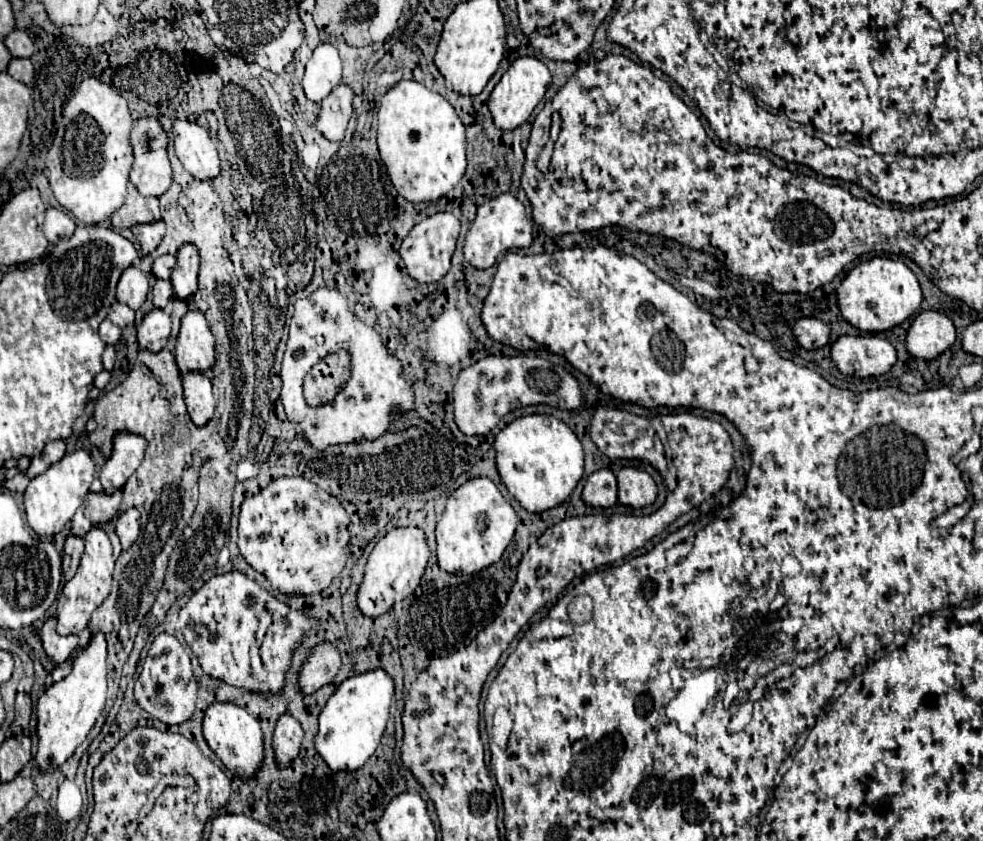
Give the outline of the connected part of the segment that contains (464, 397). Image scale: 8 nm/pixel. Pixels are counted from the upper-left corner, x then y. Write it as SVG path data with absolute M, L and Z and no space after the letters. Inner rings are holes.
M487 356L465 368L453 388L455 422L467 436L489 434L509 411L521 404L549 404L561 410L561 400L571 400L569 410L581 410L585 404L581 384L565 368L537 356Z

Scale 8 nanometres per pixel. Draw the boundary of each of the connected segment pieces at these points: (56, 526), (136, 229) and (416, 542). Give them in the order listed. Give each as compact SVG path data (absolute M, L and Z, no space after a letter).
M75 450L71 454L65 454L45 474L33 478L23 496L29 526L39 536L55 536L59 530L65 528L67 522L71 522L83 498L87 496L93 478L95 478L95 460L85 450Z
M157 220L157 222L149 222L149 224L133 224L131 232L139 240L141 252L151 254L161 244L161 240L165 236L165 222Z
M393 528L387 532L377 546L373 548L367 566L365 576L359 586L357 594L357 606L365 616L381 616L393 608L393 604L405 600L419 584L425 574L427 562L429 562L429 546L425 532L421 528Z

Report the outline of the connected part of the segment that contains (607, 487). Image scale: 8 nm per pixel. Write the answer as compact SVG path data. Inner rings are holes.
M597 470L587 478L583 488L583 500L591 506L609 508L617 502L617 478L611 470Z

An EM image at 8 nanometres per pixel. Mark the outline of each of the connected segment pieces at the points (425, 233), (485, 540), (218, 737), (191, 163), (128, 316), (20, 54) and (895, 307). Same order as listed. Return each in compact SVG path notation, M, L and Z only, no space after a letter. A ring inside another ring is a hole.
M449 212L435 214L431 218L425 218L423 222L415 224L413 230L403 240L401 250L399 250L401 258L403 258L405 266L407 266L409 276L413 280L421 282L421 284L441 280L451 268L451 256L455 252L457 236L459 236L459 220L453 214L449 214Z
M471 478L459 486L447 500L447 508L437 522L437 560L445 572L475 574L493 562L499 562L501 554L513 540L517 528L517 514L511 504L503 498L499 488L489 478ZM477 524L485 524L485 530L479 530Z
M229 702L211 704L205 712L203 736L209 748L215 752L215 756L225 764L225 768L233 776L241 780L251 780L259 772L263 764L263 730L259 722L253 716L249 716L241 706L235 706Z
M175 120L173 132L175 132L175 154L193 178L211 180L219 176L221 168L217 150L205 128L187 120Z
M115 302L109 310L109 316L107 316L113 324L117 324L119 328L125 328L127 324L133 324L135 320L135 312L127 306L127 304L121 304L121 302Z
M13 30L7 38L5 38L5 46L9 48L9 52L15 58L29 58L35 50L33 40L29 38L29 34L25 30Z
M875 256L871 260L863 260L847 272L837 288L837 306L841 310L841 316L863 332L885 332L901 324L913 316L921 300L923 296L915 274L899 258Z

